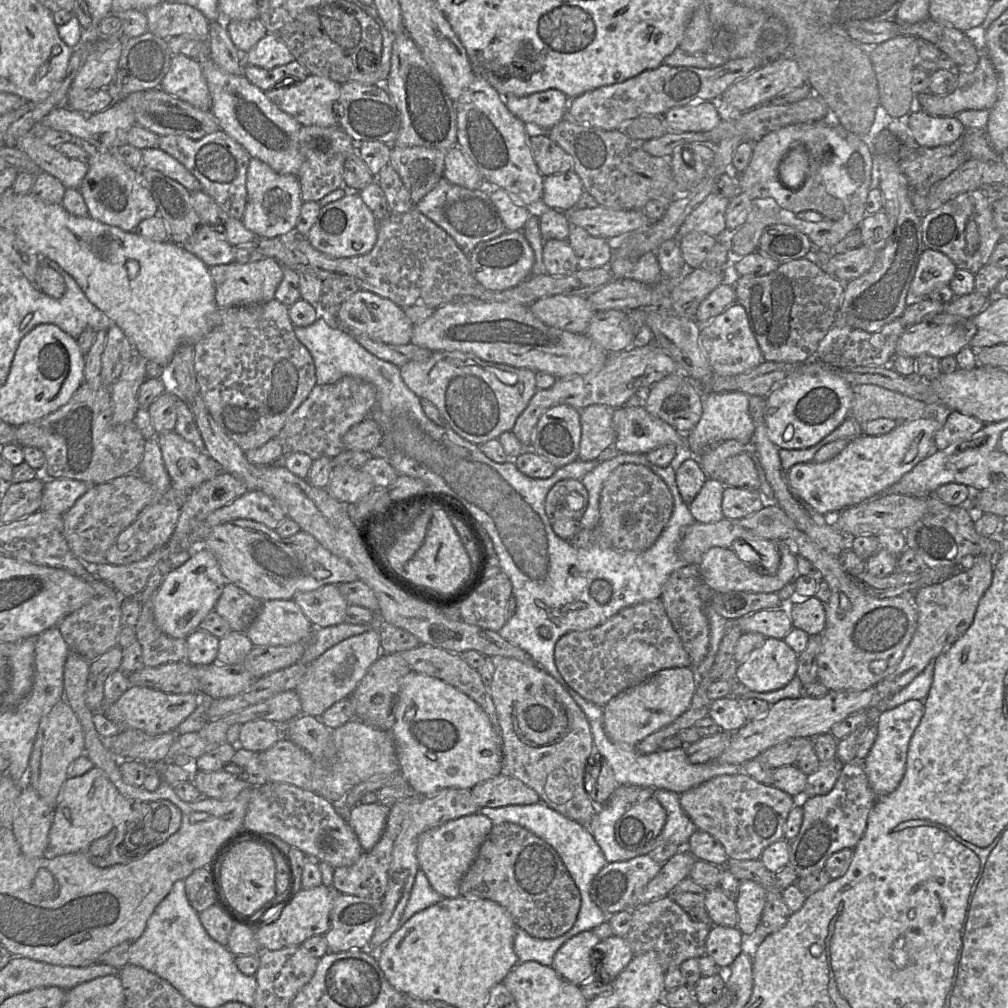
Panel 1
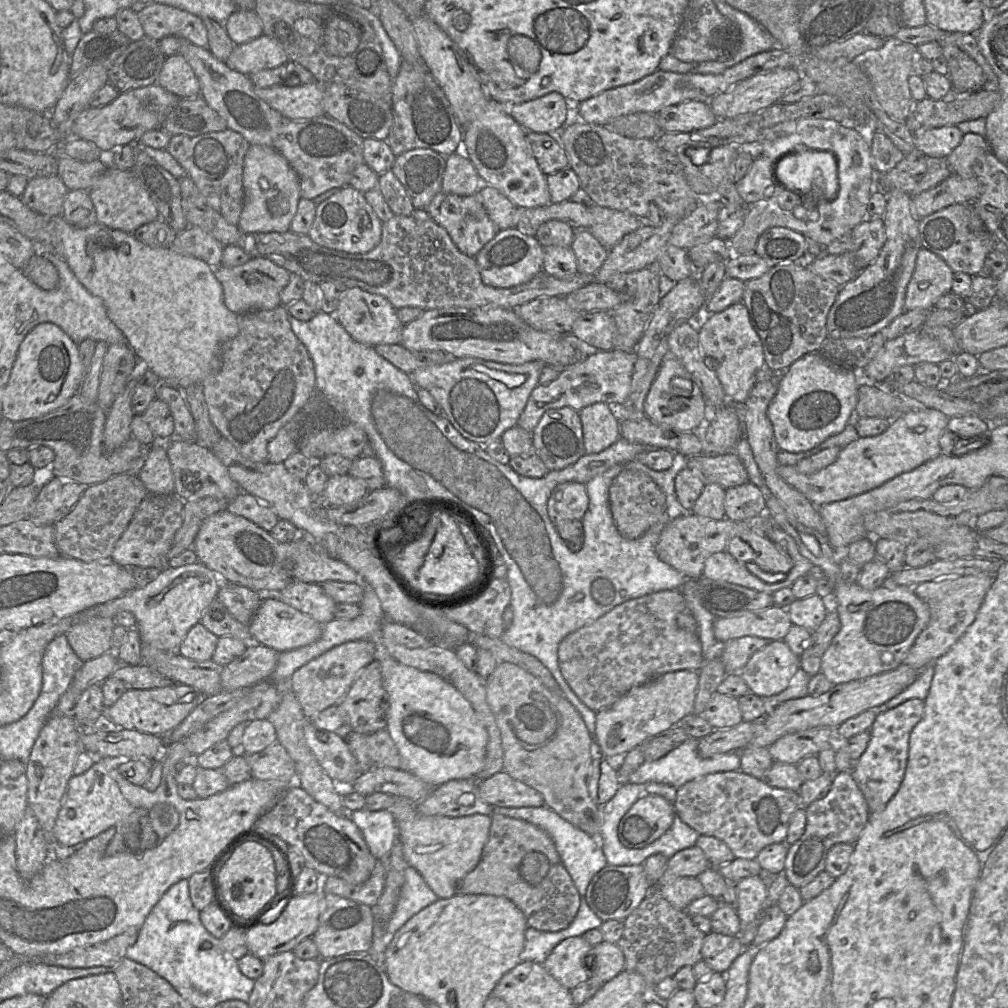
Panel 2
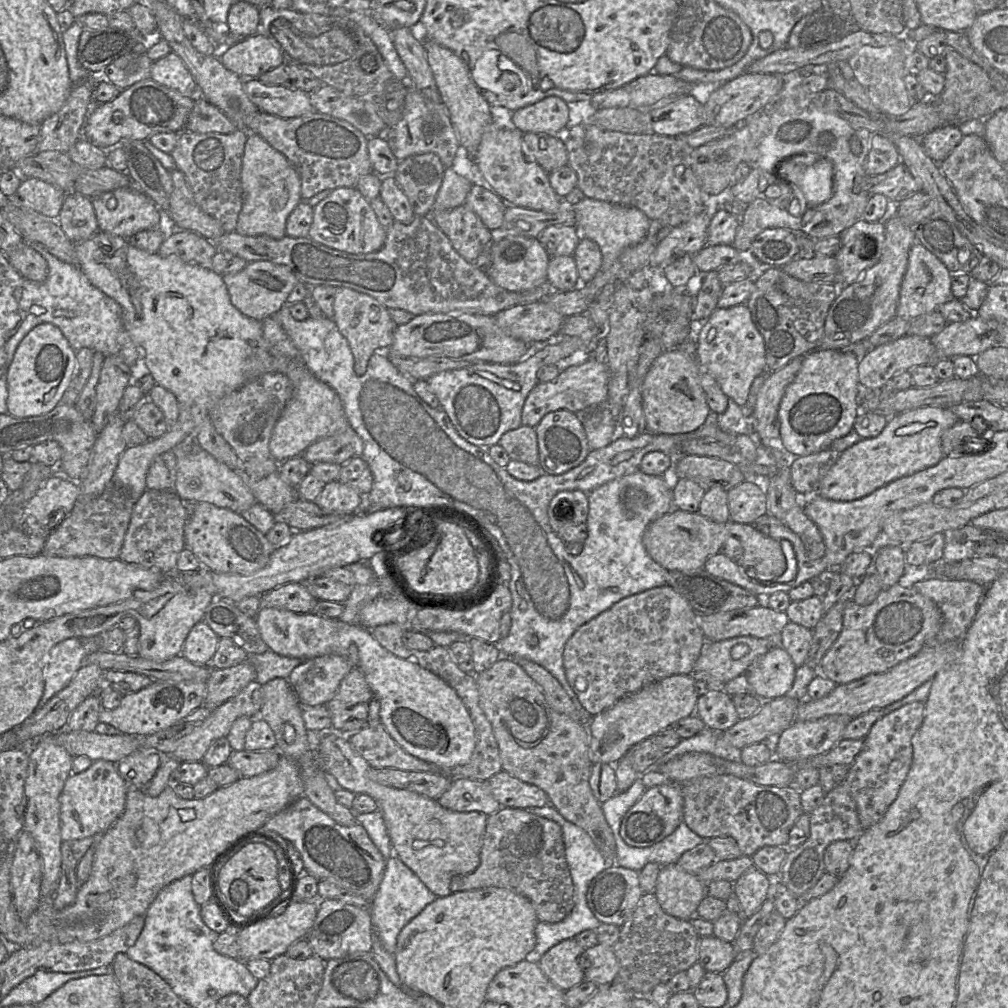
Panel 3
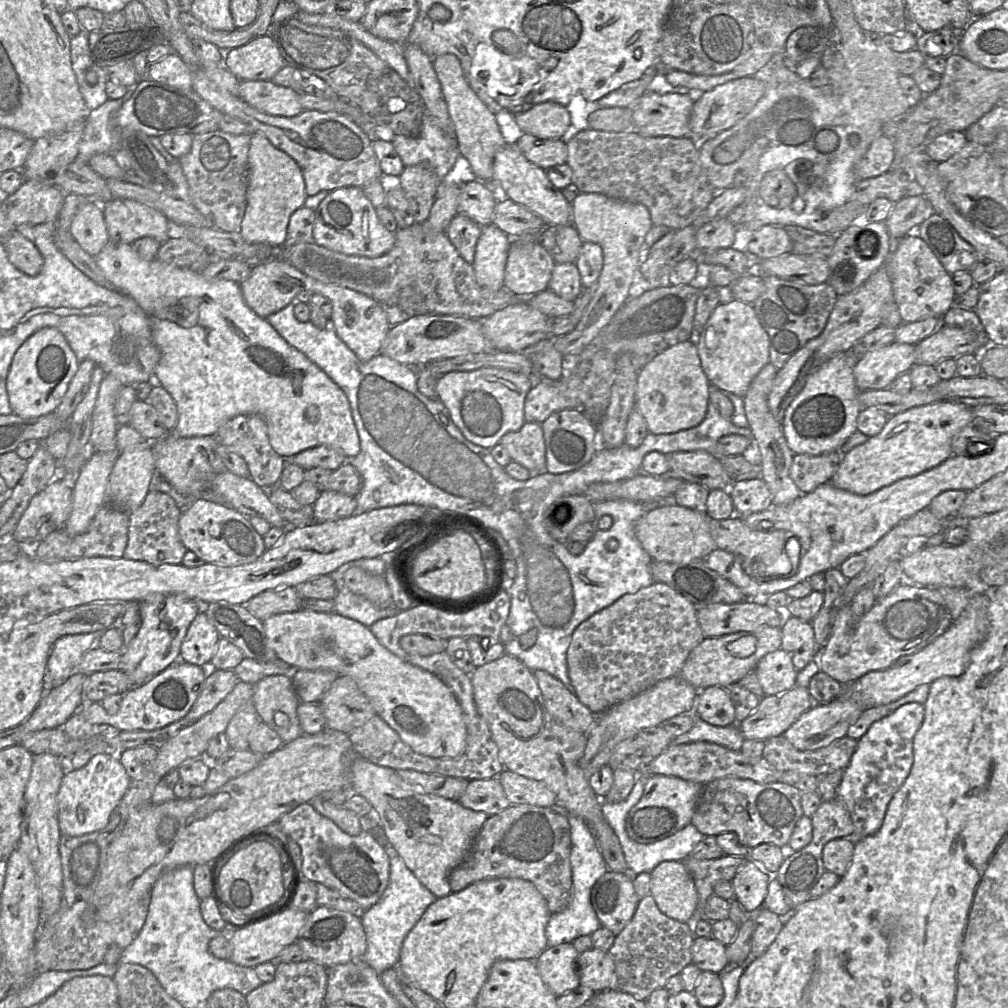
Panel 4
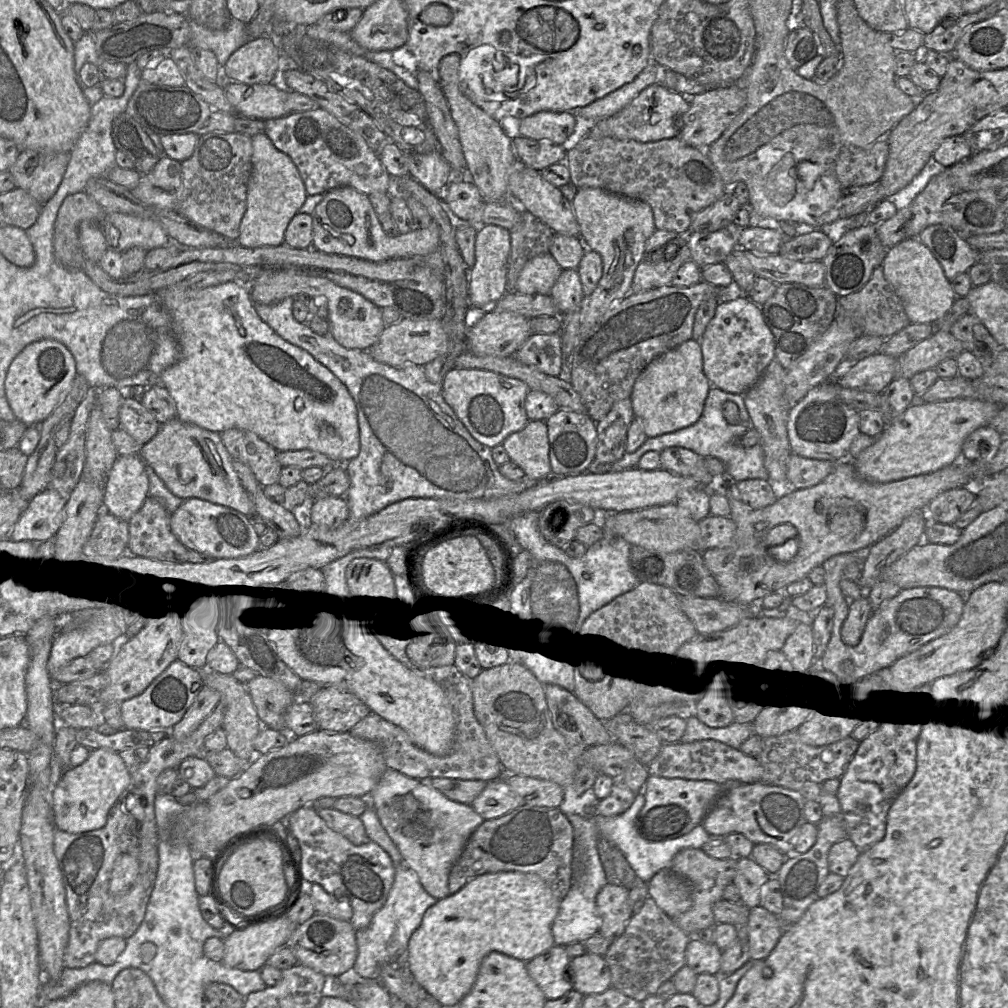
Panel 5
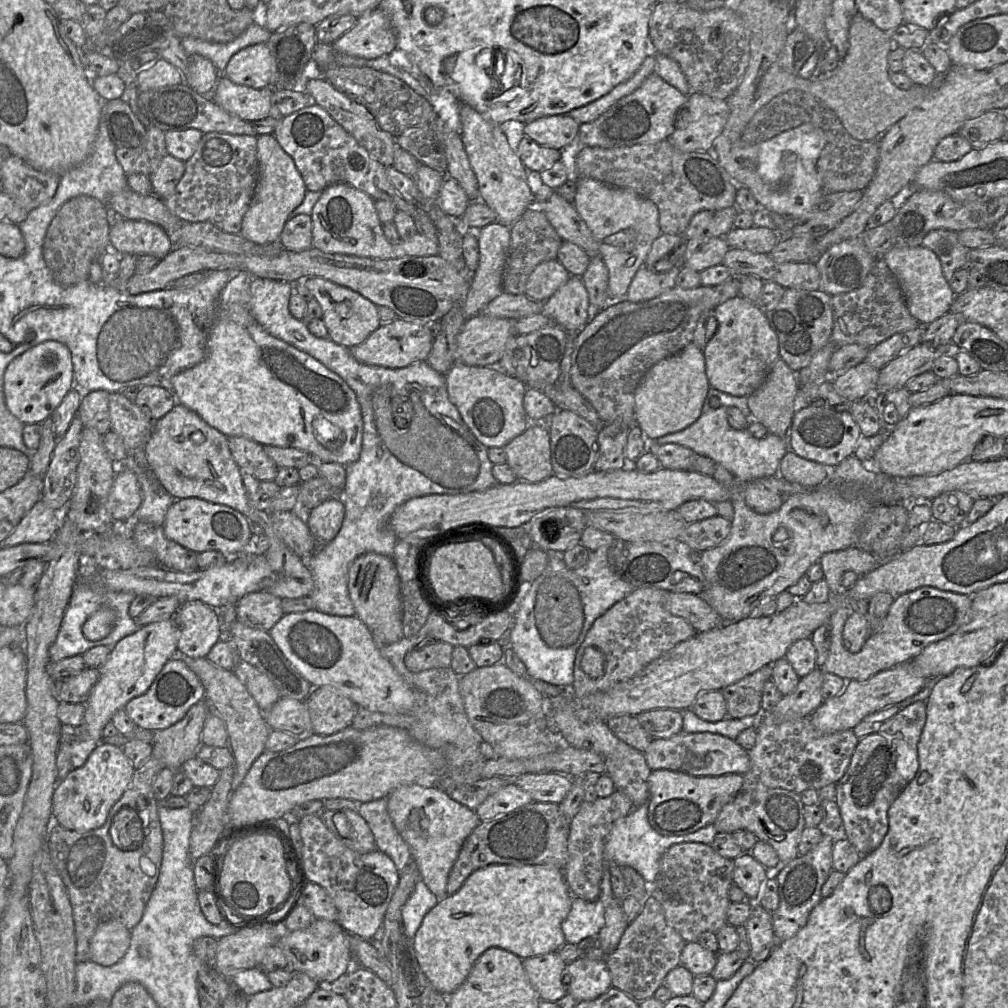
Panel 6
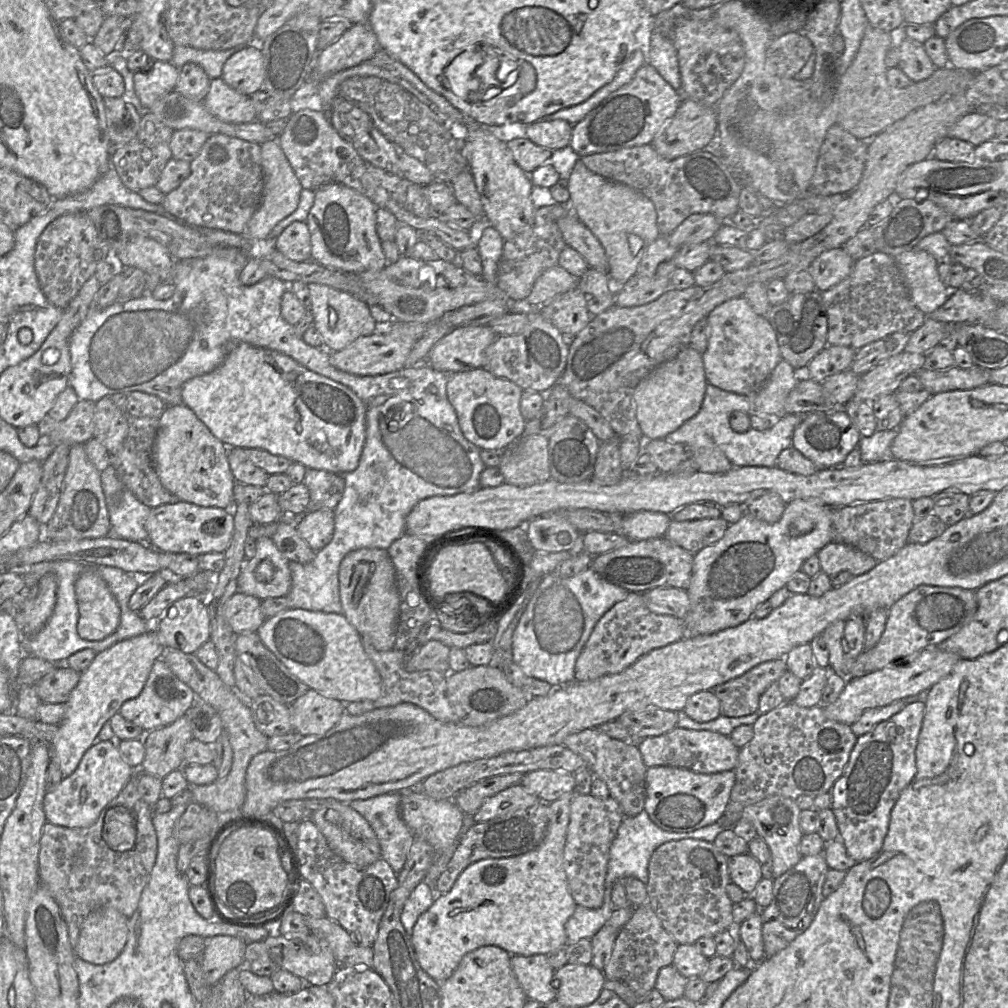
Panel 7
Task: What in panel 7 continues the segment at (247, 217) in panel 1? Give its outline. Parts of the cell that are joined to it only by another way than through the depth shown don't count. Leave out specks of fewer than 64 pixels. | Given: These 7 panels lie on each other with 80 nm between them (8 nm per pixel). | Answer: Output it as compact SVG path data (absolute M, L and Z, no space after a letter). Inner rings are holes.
M278 137L260 145L264 177L263 195L258 209L249 220L246 228L246 235L257 240L267 239L273 228L296 210L303 189L280 146Z

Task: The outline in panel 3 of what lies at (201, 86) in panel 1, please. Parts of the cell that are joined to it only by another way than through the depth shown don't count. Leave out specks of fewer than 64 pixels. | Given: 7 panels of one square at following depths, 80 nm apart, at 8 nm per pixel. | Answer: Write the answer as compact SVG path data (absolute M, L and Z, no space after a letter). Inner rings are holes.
M172 51L153 62L150 79L181 94L198 95L194 77L182 59Z

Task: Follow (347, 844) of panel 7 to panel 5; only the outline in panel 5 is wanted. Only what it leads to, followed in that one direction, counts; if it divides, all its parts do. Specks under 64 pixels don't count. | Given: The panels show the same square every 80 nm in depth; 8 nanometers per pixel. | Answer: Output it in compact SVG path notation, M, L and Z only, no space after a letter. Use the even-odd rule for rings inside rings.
M323 808L317 812L330 828L343 835L354 845L362 845L370 841L360 817L335 808Z

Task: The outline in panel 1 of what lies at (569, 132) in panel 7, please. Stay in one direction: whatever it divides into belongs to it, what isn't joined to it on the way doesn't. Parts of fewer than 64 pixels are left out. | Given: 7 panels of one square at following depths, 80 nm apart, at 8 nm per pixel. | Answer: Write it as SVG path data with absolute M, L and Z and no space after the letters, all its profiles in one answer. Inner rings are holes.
M556 89L523 97L506 95L503 99L507 109L529 128L529 136L545 133L567 114L567 96Z

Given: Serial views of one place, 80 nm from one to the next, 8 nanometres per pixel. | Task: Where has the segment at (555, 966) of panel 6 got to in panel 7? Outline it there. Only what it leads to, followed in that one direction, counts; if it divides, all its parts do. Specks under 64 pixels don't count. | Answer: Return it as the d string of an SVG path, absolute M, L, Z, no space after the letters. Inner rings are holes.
M512 955L511 967L528 1000L542 1003L556 1000L557 991L552 986L556 971L547 955Z

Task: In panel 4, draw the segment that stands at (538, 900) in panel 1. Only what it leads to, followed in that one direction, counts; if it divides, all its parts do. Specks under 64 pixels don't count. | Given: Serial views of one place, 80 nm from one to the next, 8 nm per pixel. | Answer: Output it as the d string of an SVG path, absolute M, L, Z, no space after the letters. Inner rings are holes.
M511 805L488 817L465 861L449 874L451 893L489 879L517 878L534 884L551 914L564 911L572 899L571 832L567 818L553 808Z

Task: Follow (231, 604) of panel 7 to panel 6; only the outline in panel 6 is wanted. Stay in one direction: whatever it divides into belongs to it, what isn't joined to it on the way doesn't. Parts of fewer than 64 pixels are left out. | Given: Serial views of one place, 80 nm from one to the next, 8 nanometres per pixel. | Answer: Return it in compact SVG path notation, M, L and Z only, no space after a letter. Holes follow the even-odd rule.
M267 590L243 596L235 607L237 620L250 628L264 631L270 631L285 614L282 609L282 598Z

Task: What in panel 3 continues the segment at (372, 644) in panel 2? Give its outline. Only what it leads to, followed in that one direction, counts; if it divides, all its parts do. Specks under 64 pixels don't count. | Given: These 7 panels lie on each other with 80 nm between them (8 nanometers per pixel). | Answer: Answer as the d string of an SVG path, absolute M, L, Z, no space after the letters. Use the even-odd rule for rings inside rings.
M329 654L303 660L287 680L303 708L312 708L326 705L335 696L343 678L353 669L354 666L345 658Z

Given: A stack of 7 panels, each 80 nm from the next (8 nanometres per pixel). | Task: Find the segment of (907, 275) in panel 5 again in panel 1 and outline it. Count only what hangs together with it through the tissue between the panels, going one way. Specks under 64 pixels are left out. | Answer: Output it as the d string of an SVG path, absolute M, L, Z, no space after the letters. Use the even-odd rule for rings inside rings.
M925 249L909 288L910 300L926 298L935 287L949 285L956 270L955 264L945 254Z

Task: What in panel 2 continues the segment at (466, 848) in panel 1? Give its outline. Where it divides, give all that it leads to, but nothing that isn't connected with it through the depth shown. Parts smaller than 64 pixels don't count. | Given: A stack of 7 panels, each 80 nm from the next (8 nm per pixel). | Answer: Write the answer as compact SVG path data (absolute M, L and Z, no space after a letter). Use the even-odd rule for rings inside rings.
M397 798L390 811L396 820L398 841L408 864L418 870L439 898L454 896L457 883L477 866L481 858L490 831L491 815L427 816L418 812L416 803L405 798Z

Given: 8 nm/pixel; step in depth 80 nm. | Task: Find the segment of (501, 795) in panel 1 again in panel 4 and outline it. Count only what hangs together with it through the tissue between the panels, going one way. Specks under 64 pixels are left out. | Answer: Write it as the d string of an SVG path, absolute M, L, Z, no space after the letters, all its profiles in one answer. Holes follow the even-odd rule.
M504 769L497 779L511 805L533 805L552 808L557 804L553 791L543 782Z

